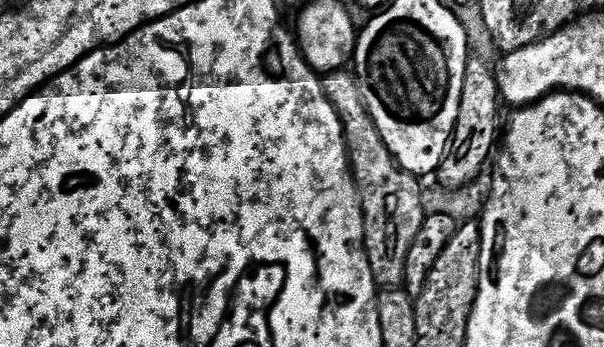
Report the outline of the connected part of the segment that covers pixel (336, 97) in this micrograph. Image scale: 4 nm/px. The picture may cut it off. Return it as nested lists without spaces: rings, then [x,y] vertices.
[[[348,70],[333,71],[324,76],[323,86],[343,125],[349,165],[353,169],[357,196],[361,198],[361,216],[365,219],[365,252],[373,279],[381,289],[401,287],[405,282],[411,241],[415,241],[427,214],[425,203],[421,200],[421,187],[417,184],[420,183],[418,176],[404,171],[393,160],[391,149],[383,145],[383,137],[379,137],[379,129],[375,129],[375,121],[361,96],[361,84]]]

